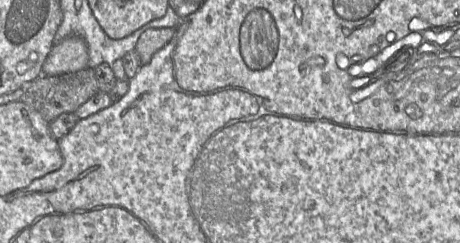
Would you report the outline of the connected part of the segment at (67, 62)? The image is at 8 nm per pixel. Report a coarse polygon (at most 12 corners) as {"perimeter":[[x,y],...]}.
{"perimeter":[[79,36],[55,43],[42,75],[88,67],[88,46]]}

